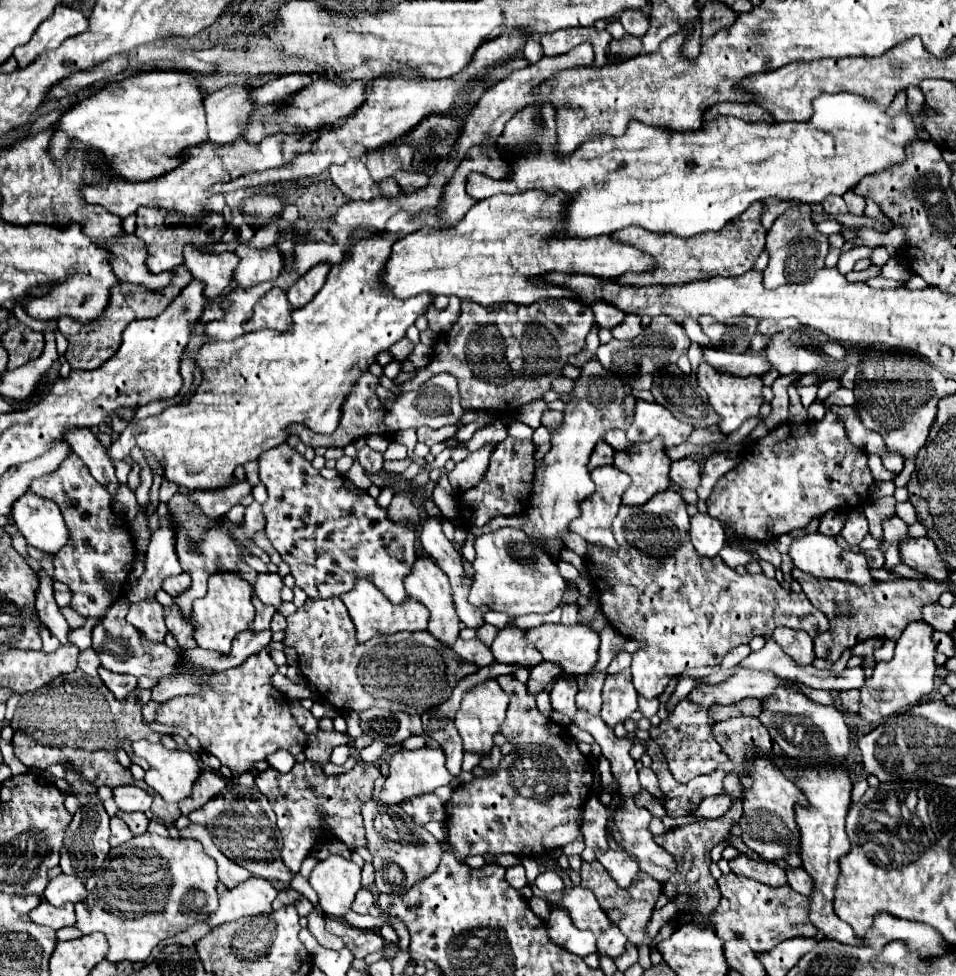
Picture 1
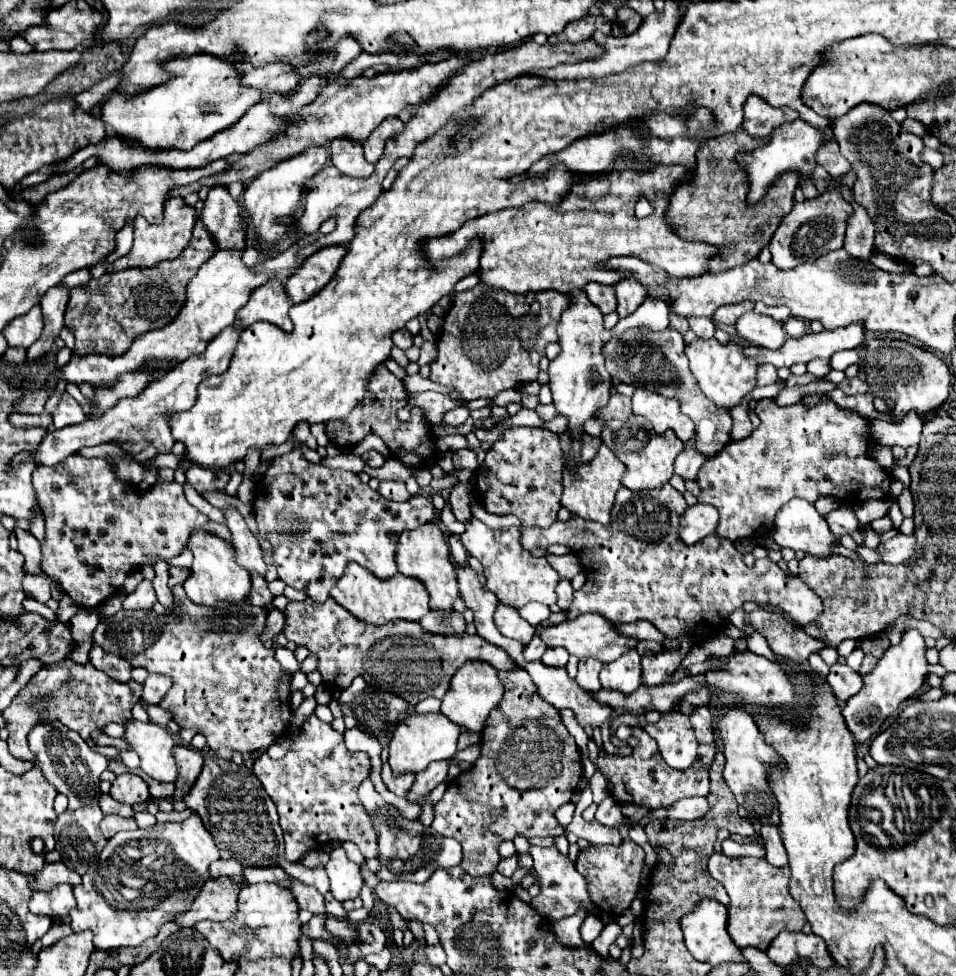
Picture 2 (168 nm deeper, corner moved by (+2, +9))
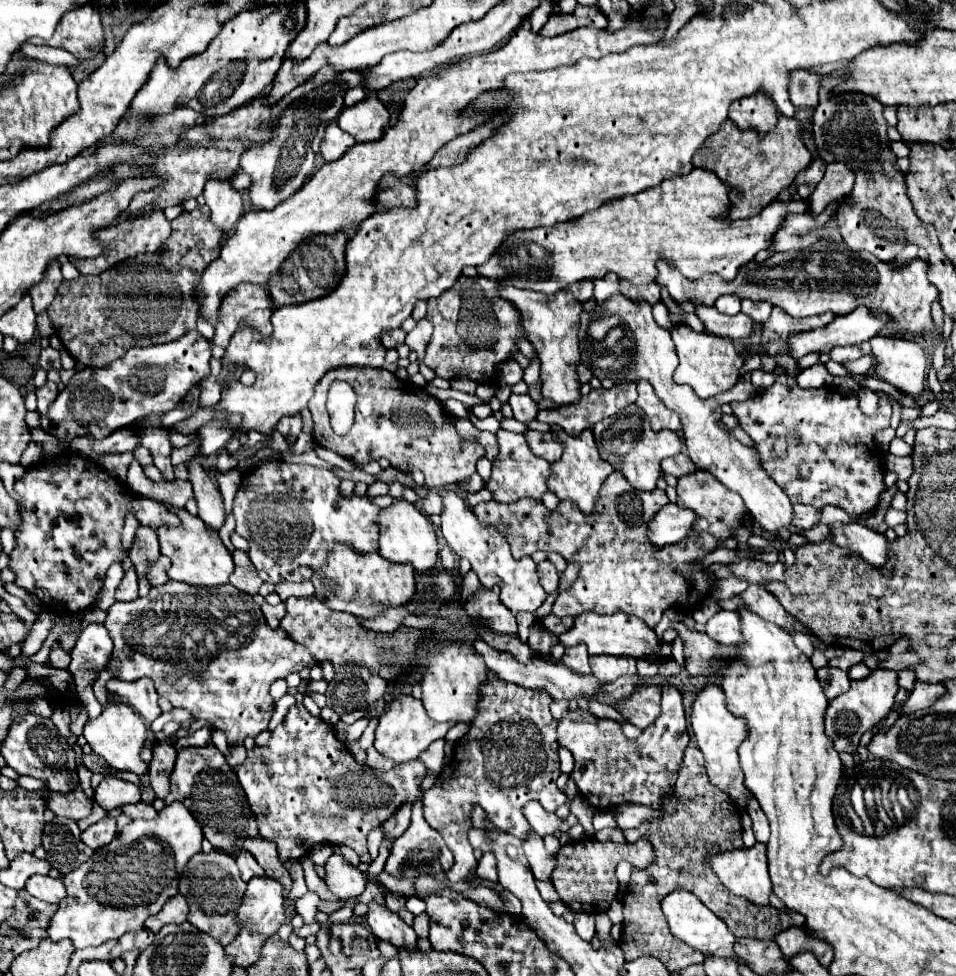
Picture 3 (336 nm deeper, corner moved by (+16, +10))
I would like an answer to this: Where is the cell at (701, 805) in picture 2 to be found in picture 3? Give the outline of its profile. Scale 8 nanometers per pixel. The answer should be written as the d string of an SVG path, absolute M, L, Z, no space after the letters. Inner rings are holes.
M618 805L614 809L614 817L616 817L616 825L622 831L626 831L626 829L640 825L640 821L646 821L652 817L662 817L662 811L646 807L646 805Z

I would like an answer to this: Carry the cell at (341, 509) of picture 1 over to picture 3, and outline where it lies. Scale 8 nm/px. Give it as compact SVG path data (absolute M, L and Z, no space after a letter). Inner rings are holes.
M268 461L244 473L242 483L234 497L236 533L248 541L248 557L252 559L258 575L264 581L300 583L302 579L310 579L316 571L326 567L326 557L332 543L350 543L360 553L378 549L376 517L380 513L380 507L372 505L368 497L358 495L352 495L350 499L342 497L338 485L340 479L330 469L314 465L292 465L286 461Z

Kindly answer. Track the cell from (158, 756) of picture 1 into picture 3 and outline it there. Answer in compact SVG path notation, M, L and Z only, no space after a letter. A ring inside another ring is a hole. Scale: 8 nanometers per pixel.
M102 701L102 713L96 719L86 721L84 725L84 739L92 747L96 755L100 755L112 769L118 771L132 771L136 775L144 775L148 771L148 765L142 761L140 751L144 749L144 741L148 735L148 729L140 715L134 713L132 707L122 705L122 703L112 703L112 701Z

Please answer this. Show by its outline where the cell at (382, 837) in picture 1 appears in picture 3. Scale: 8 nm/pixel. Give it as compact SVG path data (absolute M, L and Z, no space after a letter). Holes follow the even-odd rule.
M414 807L414 817L410 827L406 829L406 833L396 841L396 845L392 847L392 853L386 861L384 871L394 875L394 877L418 877L418 875L432 875L438 871L448 871L454 863L452 851L448 849L448 845L444 843L444 839L440 837L440 833L436 833L422 815L422 807Z

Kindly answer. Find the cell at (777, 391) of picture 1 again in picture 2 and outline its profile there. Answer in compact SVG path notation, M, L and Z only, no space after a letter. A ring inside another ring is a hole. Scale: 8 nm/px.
M814 359L807 364L807 371L818 376L818 378L824 377L830 372L829 361L827 359Z

